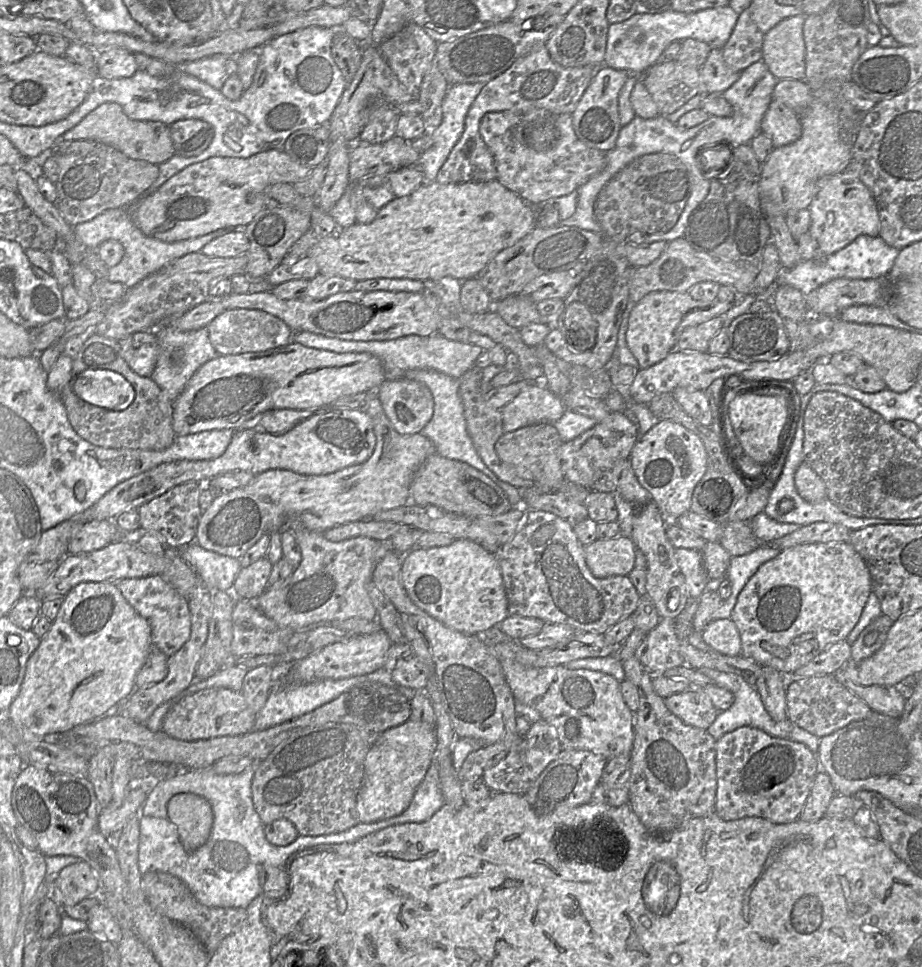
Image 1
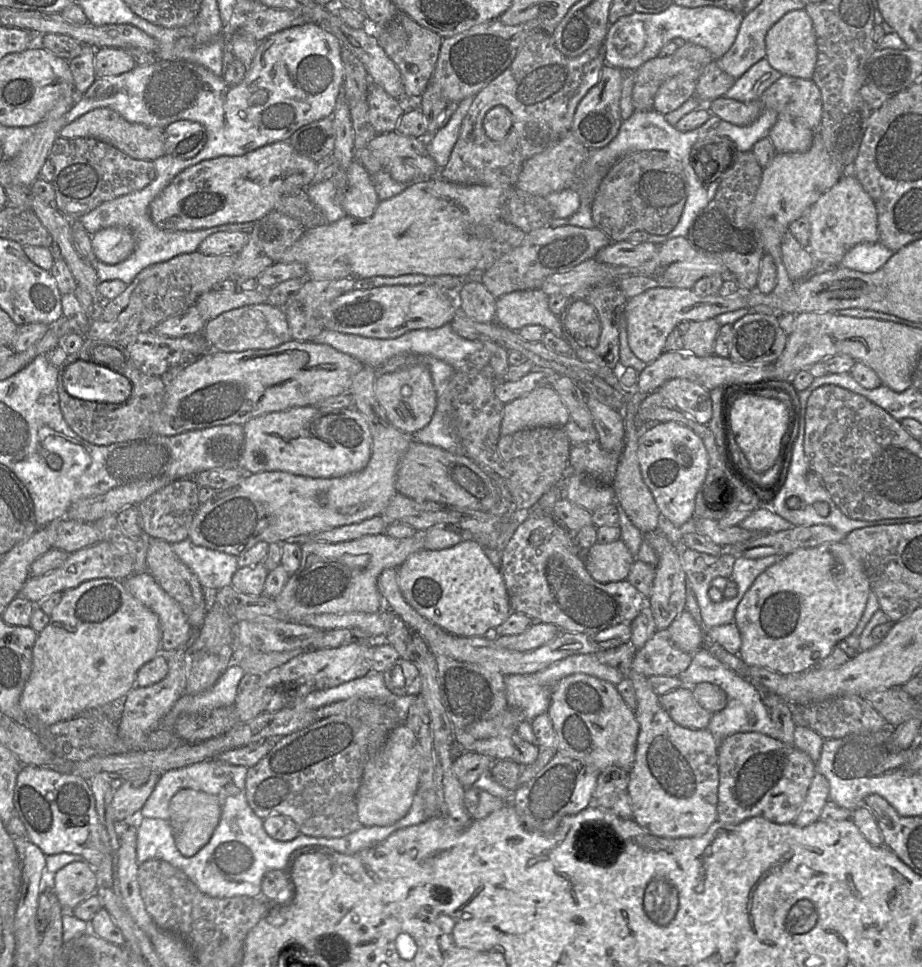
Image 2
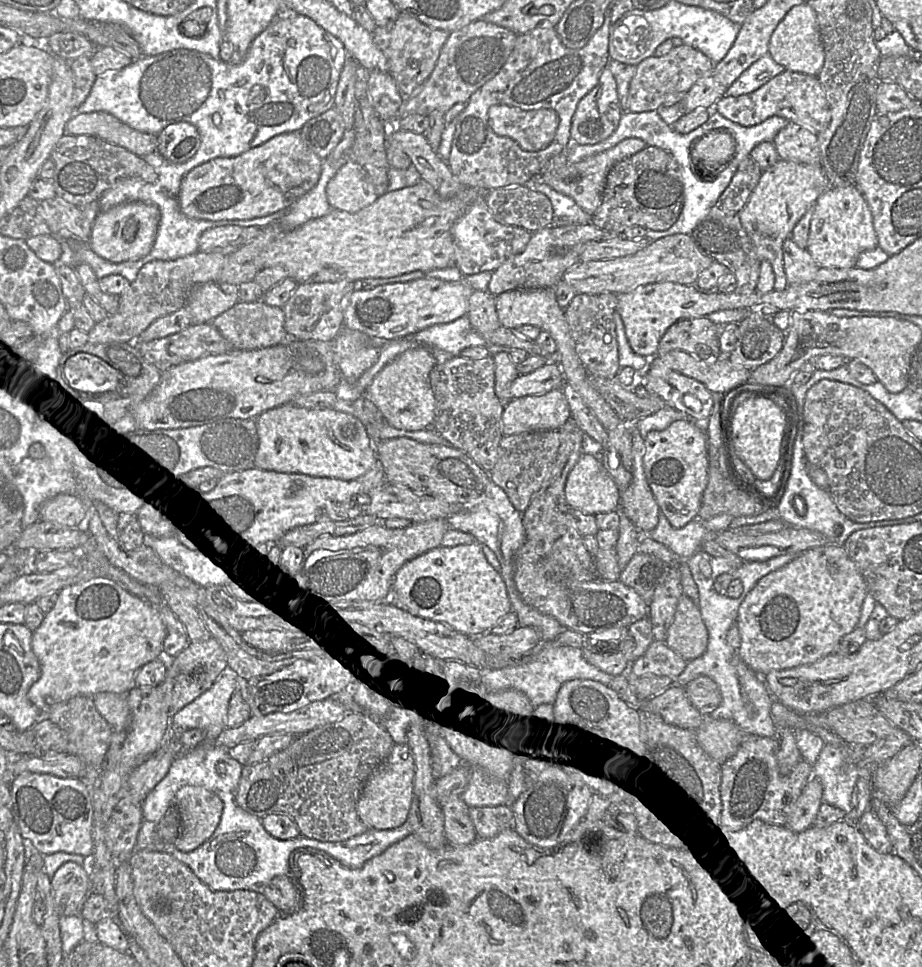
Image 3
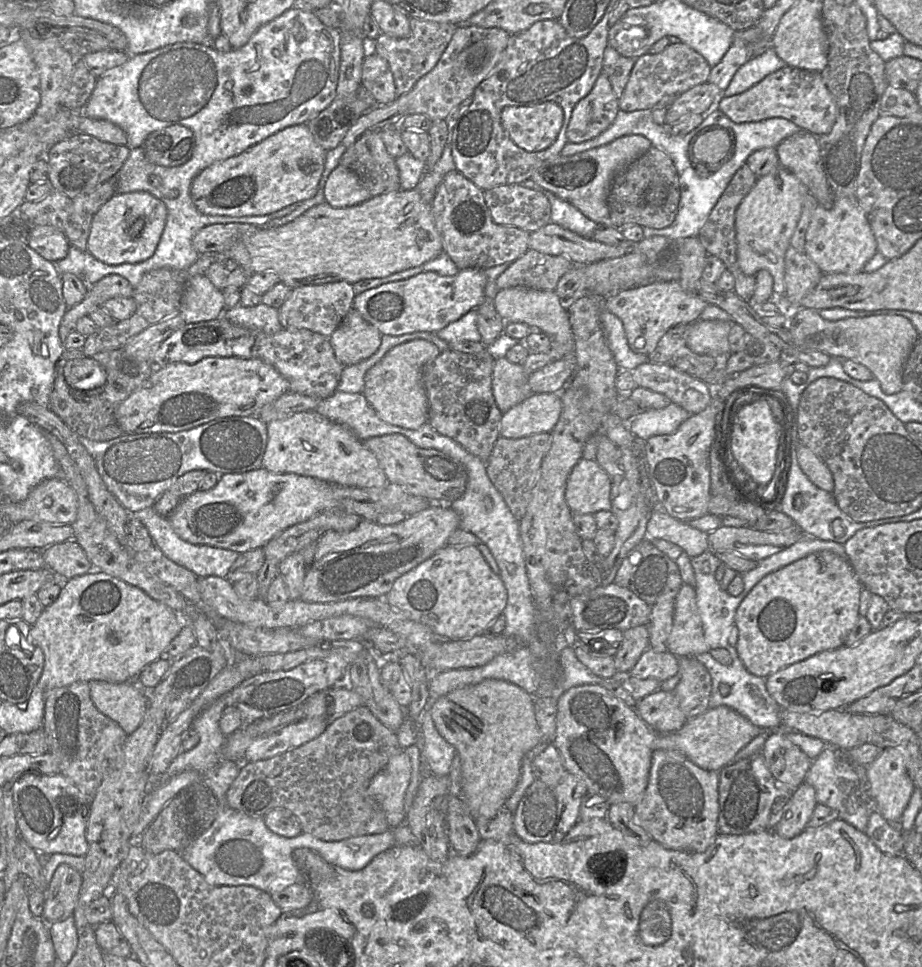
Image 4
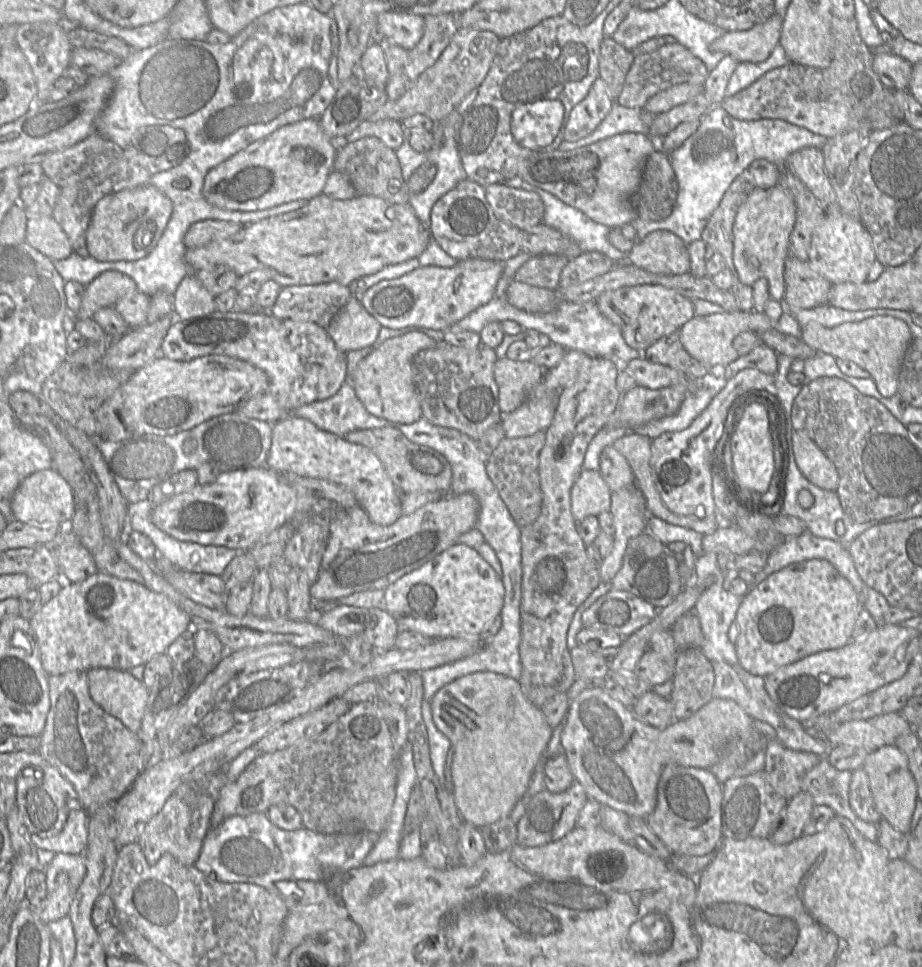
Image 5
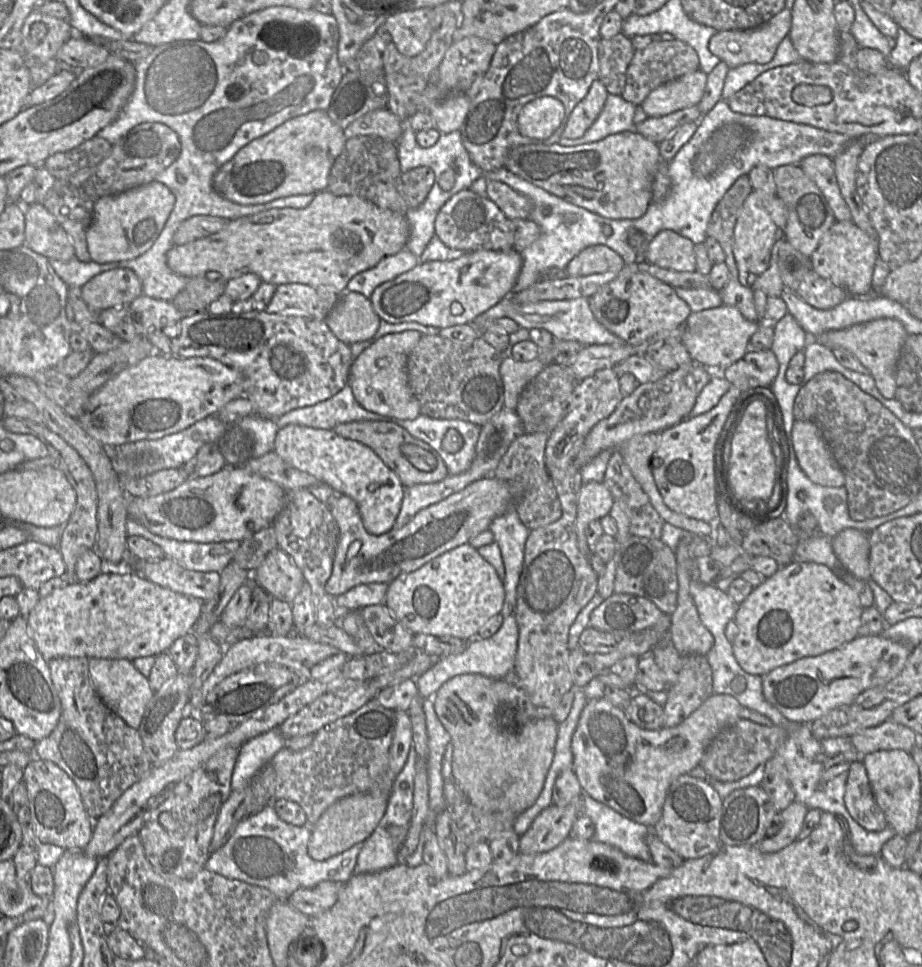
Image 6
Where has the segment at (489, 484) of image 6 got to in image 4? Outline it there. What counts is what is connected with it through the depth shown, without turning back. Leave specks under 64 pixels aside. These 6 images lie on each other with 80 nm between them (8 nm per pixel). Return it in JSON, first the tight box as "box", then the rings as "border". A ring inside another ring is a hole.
{"box":[300,503,460,603],"border":[[[432,503],[425,510],[408,516],[398,524],[380,525],[363,519],[350,531],[328,531],[317,540],[314,561],[307,567],[300,600],[326,603],[356,598],[385,598],[397,578],[446,546],[450,535],[458,528],[460,517],[449,505]]]}

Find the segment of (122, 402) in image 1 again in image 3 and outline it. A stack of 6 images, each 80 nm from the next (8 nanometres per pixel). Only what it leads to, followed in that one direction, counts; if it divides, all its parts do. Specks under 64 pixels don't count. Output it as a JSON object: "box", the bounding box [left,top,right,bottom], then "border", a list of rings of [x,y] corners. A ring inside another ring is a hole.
{"box":[57,354,121,396],"border":[[[75,354],[64,365],[57,365],[57,370],[61,383],[73,394],[91,396],[113,392],[121,386],[117,371],[90,354]]]}

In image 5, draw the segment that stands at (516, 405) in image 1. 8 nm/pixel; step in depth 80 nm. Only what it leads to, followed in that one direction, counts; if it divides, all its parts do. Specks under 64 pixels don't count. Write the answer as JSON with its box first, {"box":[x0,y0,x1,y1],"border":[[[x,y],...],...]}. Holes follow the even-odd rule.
{"box":[503,398,556,438],"border":[[[528,398],[519,408],[503,415],[506,438],[531,436],[545,431],[552,423],[556,407],[550,398]]]}

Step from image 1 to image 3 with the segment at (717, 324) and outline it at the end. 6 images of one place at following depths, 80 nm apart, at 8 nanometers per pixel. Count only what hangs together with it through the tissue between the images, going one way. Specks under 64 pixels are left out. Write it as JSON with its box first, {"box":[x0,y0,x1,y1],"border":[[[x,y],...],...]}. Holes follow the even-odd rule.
{"box":[655,317,723,360],"border":[[[707,317],[683,319],[671,325],[662,336],[655,356],[660,356],[672,350],[681,350],[701,360],[716,360],[723,355],[719,348],[721,327]]]}

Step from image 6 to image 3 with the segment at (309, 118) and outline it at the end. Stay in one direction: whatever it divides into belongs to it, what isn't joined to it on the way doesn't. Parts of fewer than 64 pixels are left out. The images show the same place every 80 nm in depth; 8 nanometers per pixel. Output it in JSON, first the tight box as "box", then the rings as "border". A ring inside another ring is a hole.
{"box":[178,132,323,220],"border":[[[299,132],[276,135],[235,157],[217,157],[192,170],[182,179],[178,201],[184,215],[199,220],[248,220],[285,211],[318,182],[323,160],[302,140]]]}

